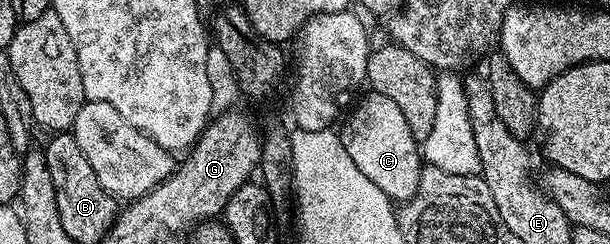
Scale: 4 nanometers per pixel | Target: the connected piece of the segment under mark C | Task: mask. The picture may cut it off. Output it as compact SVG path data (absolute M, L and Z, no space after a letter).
M368 91L360 101L352 107L348 113L349 119L346 120L343 128L339 130L343 148L350 155L355 166L371 182L379 186L379 190L383 190L390 200L402 204L410 200L419 186L419 178L421 177L421 169L423 167L423 156L419 147L419 142L411 134L411 128L407 125L407 120L403 116L403 112L394 101L386 95L379 94L375 91Z

